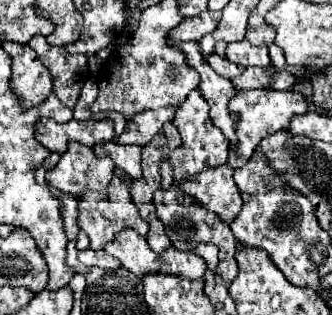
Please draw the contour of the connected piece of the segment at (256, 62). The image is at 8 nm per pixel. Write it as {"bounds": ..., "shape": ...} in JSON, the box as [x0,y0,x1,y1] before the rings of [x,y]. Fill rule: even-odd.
{"bounds":[227,40,271,68],"shape":[[[241,40],[241,42],[231,42],[227,46],[227,58],[235,64],[243,64],[243,66],[261,66],[261,68],[267,68],[271,66],[271,60],[269,60],[269,50],[267,46],[251,46],[247,40]]]}

